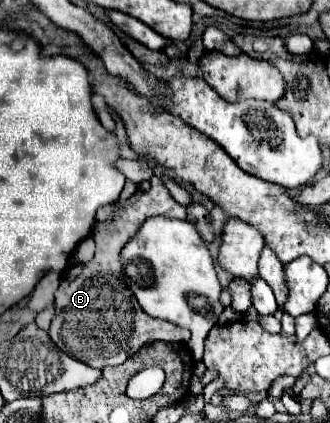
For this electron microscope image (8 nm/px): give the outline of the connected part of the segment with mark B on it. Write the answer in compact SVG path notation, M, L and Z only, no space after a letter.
M159 177L151 179L149 191L135 191L123 203L123 207L113 215L113 221L97 223L93 227L93 239L97 243L93 261L89 261L87 265L71 267L67 273L77 273L77 275L63 277L59 289L55 291L57 315L51 323L49 337L63 353L71 355L73 359L89 367L103 369L107 365L125 363L127 357L131 357L145 343L151 341L167 341L167 343L189 341L187 329L171 325L169 321L149 317L141 309L141 305L137 303L135 295L131 293L125 281L125 273L121 265L121 249L127 245L127 241L131 241L137 235L145 219L155 215L175 217L175 219L187 217L185 207L171 197L169 189L163 185Z

